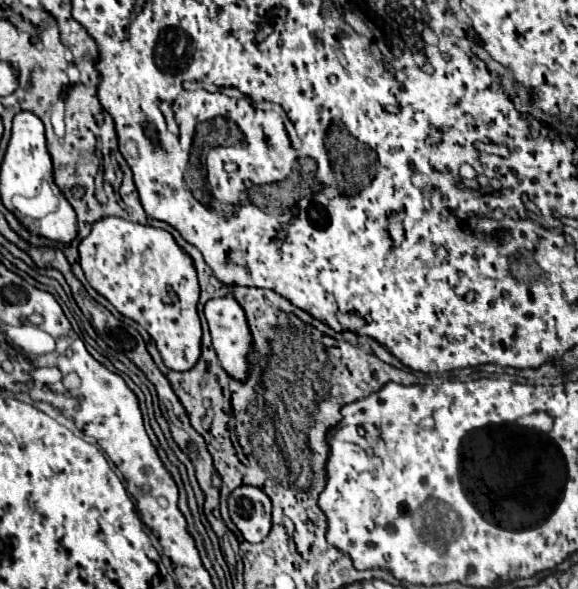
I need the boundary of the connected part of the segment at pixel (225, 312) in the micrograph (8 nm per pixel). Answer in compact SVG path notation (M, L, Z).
M233 296L215 298L215 300L209 300L205 304L203 314L207 318L211 340L213 340L213 348L217 352L217 358L219 358L221 366L227 370L229 376L233 376L237 380L245 380L247 378L247 370L249 370L247 354L249 354L249 348L251 348L251 334L249 334L245 312L241 310L239 302Z

